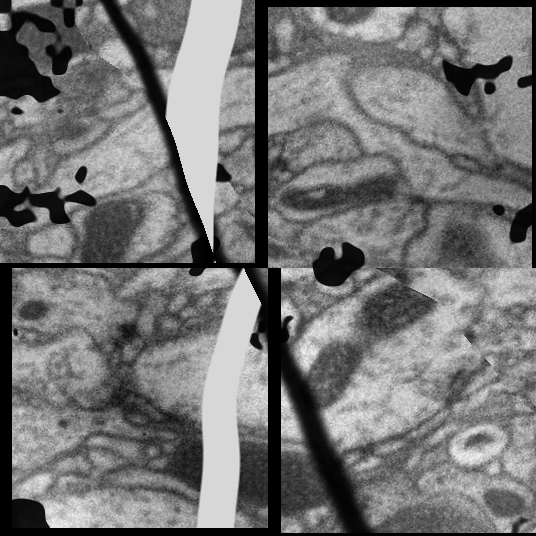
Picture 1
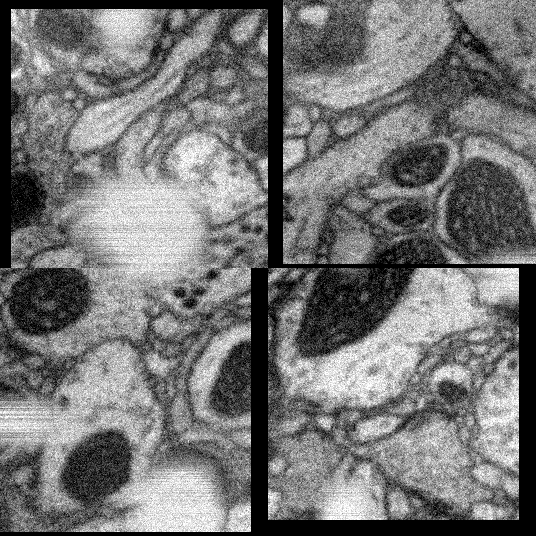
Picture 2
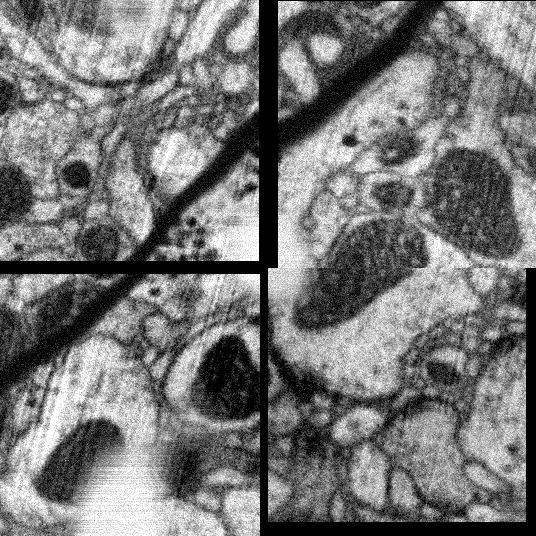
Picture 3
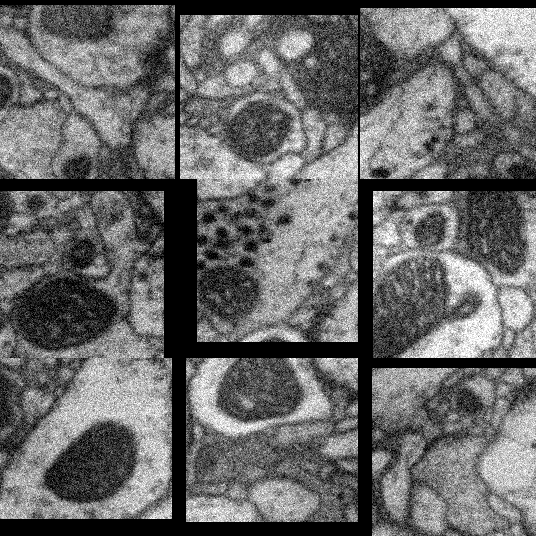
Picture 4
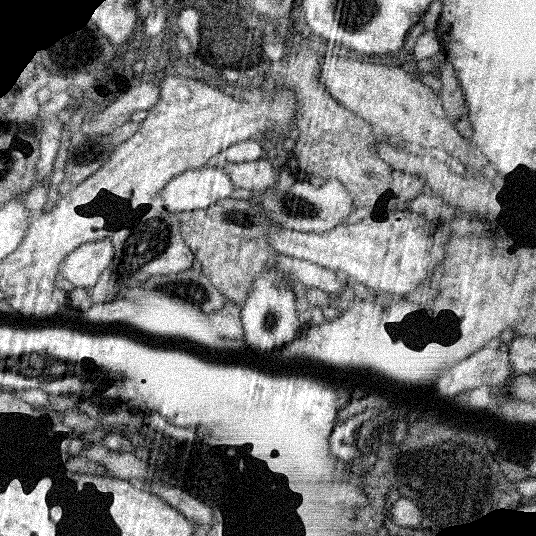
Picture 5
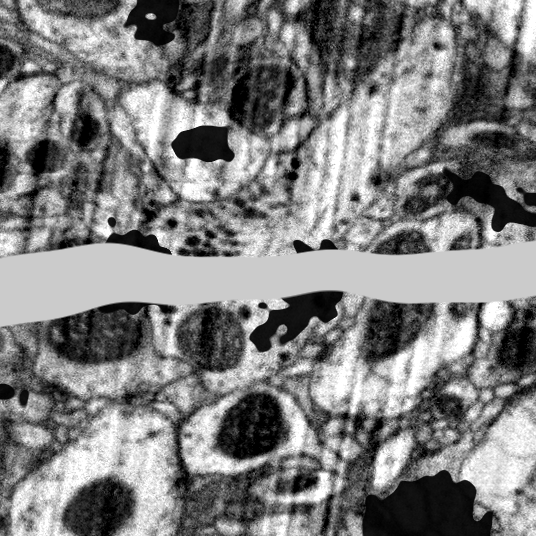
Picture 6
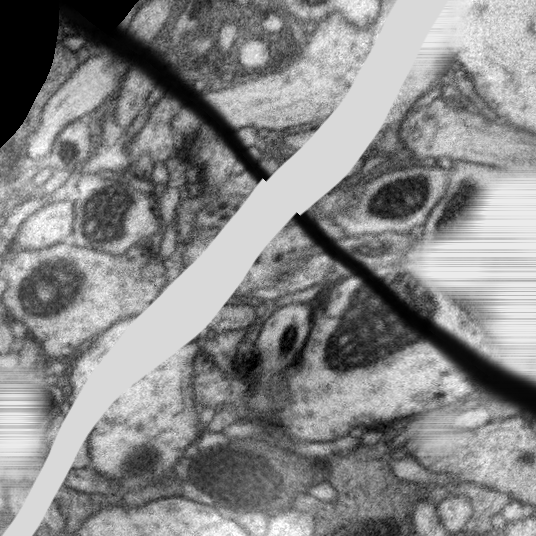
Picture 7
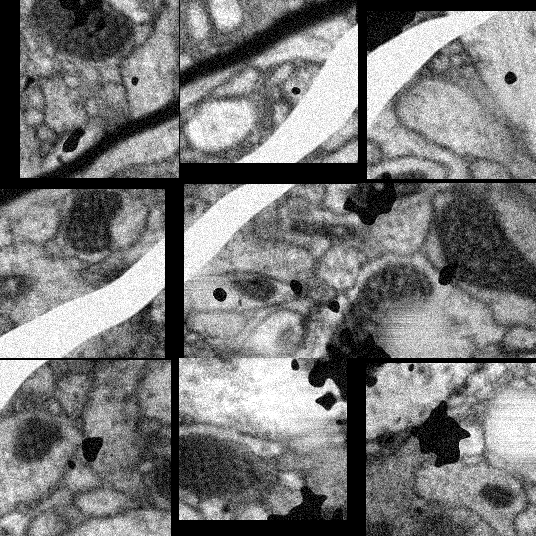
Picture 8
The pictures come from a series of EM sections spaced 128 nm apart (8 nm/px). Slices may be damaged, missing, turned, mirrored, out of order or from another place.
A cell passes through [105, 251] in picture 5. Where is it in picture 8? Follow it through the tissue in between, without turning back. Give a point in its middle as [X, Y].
[36, 226]

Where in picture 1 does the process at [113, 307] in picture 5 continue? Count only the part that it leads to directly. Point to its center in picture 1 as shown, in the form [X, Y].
[156, 278]

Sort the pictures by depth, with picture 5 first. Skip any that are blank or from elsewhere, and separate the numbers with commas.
5, 1, 8, 7, 2, 3, 4, 6

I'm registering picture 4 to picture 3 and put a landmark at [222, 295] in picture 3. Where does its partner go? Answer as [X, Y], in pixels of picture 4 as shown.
[266, 294]

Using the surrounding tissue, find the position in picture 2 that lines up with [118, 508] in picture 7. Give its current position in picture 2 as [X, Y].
[84, 508]

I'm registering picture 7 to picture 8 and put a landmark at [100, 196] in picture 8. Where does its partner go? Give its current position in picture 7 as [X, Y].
[124, 191]

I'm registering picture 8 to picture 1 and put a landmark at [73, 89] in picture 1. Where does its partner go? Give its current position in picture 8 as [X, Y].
[110, 92]

